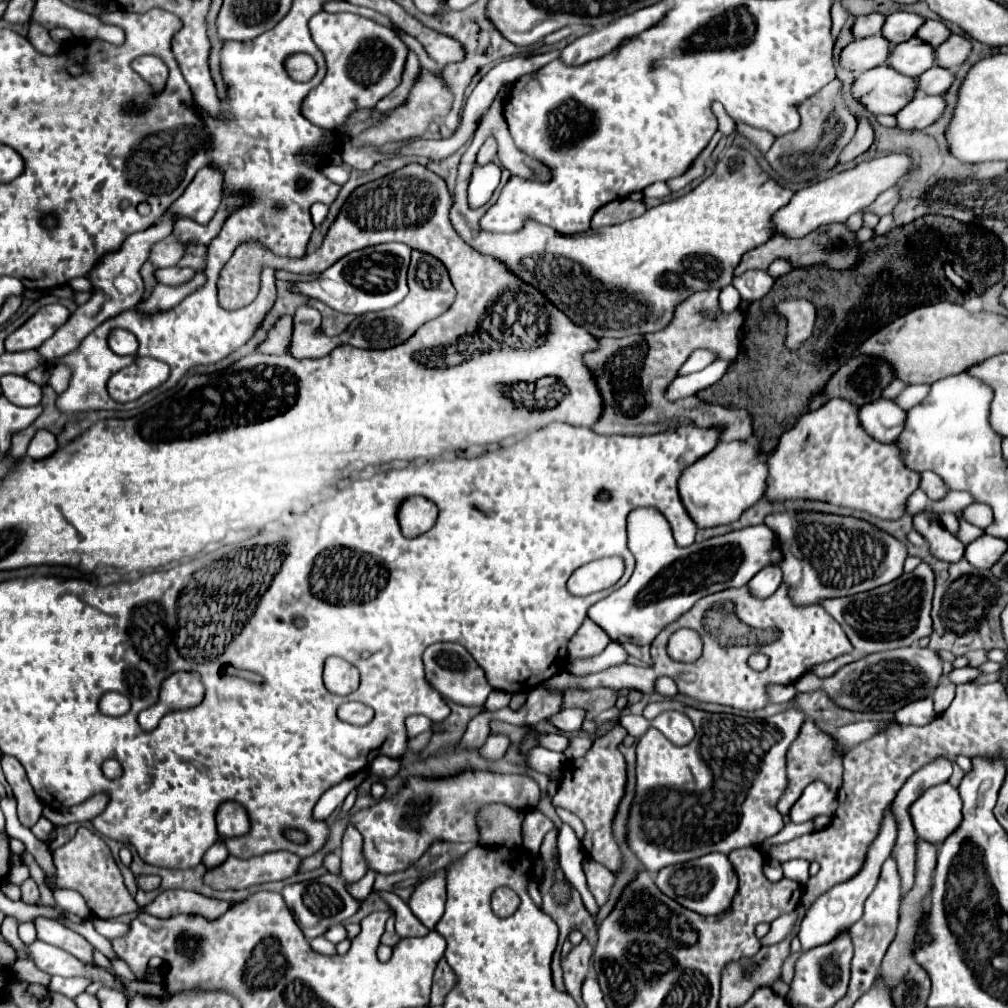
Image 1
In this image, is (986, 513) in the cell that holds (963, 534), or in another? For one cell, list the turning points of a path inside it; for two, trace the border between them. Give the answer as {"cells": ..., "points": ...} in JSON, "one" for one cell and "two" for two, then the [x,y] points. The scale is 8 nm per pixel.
{"cells":"two","points":[[960,518],[967,520],[968,522],[970,522],[970,524],[978,526],[978,528],[984,529]]}

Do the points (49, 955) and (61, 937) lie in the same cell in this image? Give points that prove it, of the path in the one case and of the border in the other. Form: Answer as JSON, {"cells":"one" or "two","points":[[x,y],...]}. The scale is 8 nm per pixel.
{"cells":"two","points":[[37,939],[46,942],[46,944],[61,948],[65,952],[69,952],[83,963],[92,963],[93,961]]}

